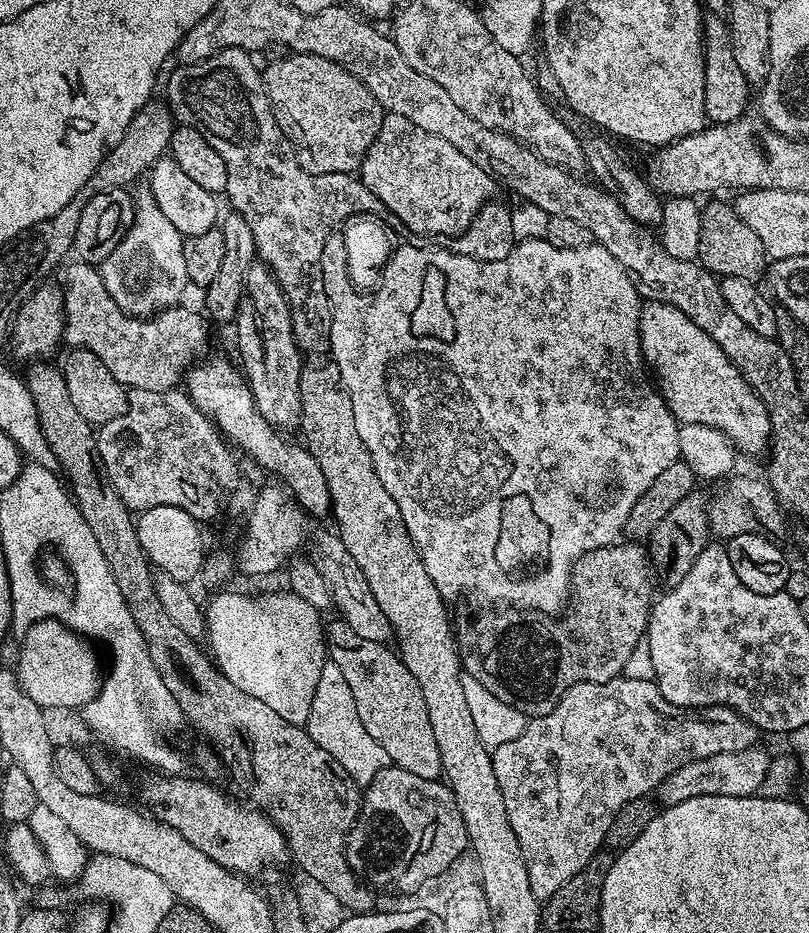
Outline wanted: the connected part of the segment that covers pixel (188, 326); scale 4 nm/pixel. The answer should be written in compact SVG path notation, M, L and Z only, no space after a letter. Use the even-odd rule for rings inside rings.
M72 262L64 276L63 343L85 348L106 362L106 370L128 390L170 390L185 379L186 370L205 355L209 321L185 306L165 308L155 316L129 316L110 298L93 265Z

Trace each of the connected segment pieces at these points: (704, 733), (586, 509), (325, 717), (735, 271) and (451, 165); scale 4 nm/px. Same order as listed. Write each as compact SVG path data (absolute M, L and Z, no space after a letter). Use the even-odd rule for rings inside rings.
M619 675L610 682L601 684L579 684L570 686L566 694L550 710L550 714L533 716L527 721L518 738L514 742L505 742L492 752L492 765L494 766L494 778L498 778L498 790L502 790L502 798L506 802L506 818L510 818L510 826L514 826L514 834L518 834L518 846L522 846L522 854L526 858L526 874L530 874L530 890L534 890L536 899L543 902L558 890L558 886L563 886L578 874L594 858L594 854L605 847L604 839L610 830L610 822L626 806L626 802L638 800L655 793L660 783L678 766L686 766L686 762L694 762L698 758L710 758L710 754L726 754L734 750L746 750L757 743L758 729L746 718L735 712L734 709L726 705L714 705L712 707L698 708L675 708L670 701L660 692L660 685L655 680L639 680L626 675Z
M337 230L332 232L326 238L326 246L322 246L322 258L320 259L320 269L322 270L322 282L326 290L326 298L330 302L330 349L331 363L340 368L344 388L350 394L352 405L354 406L354 426L362 434L362 442L374 450L374 459L378 478L382 478L382 486L390 490L390 498L402 510L402 522L406 522L406 530L422 558L422 566L426 566L426 574L430 574L430 582L438 588L438 594L442 596L445 602L452 602L459 596L464 596L469 592L476 600L485 600L492 606L507 606L512 610L531 610L533 612L543 612L545 614L560 614L569 607L570 593L572 591L572 567L582 554L590 550L606 548L609 544L617 543L621 539L626 522L630 518L630 510L634 510L634 502L650 490L650 486L666 470L666 466L673 464L675 460L680 459L678 450L678 430L680 424L676 415L668 409L668 403L660 395L655 383L650 379L646 371L644 355L640 349L640 306L642 297L640 291L636 288L627 270L600 244L589 242L578 246L577 248L559 248L554 246L549 240L521 240L515 248L510 250L510 254L501 260L489 260L487 258L477 258L475 256L464 256L461 252L444 248L435 248L429 246L425 252L416 252L416 242L410 247L404 248L400 256L396 256L396 268L388 268L388 280L384 280L384 288L380 288L380 296L376 300L360 300L360 296L352 296L354 286L348 277L348 263L346 262L346 246L344 245L343 231Z
M325 659L322 666L321 677L318 678L318 686L315 687L314 700L311 702L310 714L304 729L314 742L322 746L350 774L357 787L367 787L371 778L387 761L381 744L371 738L366 728L362 726L354 696L350 693L350 688L338 666L332 660Z
M712 198L707 205L701 207L702 242L698 242L700 251L698 260L713 276L723 278L742 278L753 282L759 281L765 275L770 263L770 257L762 246L762 238L738 218L735 207L731 203L723 204L720 198Z
M387 113L370 146L364 155L364 161L358 169L358 179L379 198L385 209L389 208L412 232L429 232L432 236L449 236L455 238L470 227L476 220L484 205L493 199L498 181L482 166L470 162L462 150L450 146L438 138L438 134L430 134L422 130L422 126L414 126L410 118L402 114Z

